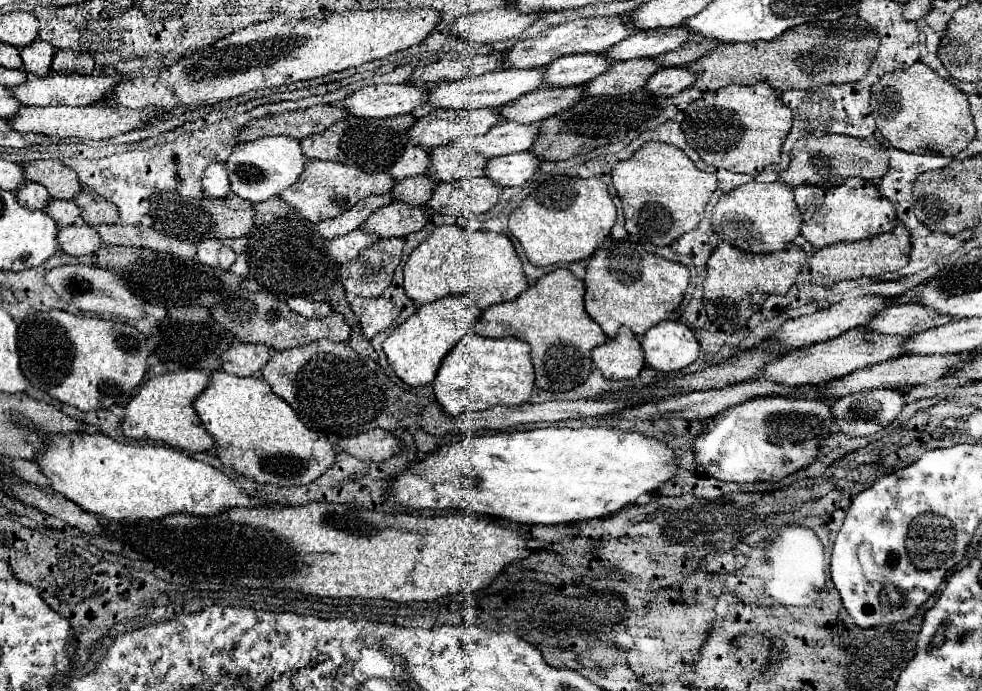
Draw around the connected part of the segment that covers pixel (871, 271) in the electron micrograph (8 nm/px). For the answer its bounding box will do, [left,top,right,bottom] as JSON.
[809,224,911,288]

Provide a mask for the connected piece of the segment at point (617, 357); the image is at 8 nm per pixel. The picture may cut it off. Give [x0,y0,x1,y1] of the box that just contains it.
[593,328,645,380]

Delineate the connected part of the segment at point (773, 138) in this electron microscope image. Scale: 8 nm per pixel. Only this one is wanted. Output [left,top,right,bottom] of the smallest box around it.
[681,82,793,174]

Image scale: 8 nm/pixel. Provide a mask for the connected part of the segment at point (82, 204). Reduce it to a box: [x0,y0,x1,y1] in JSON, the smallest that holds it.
[73,190,119,226]

